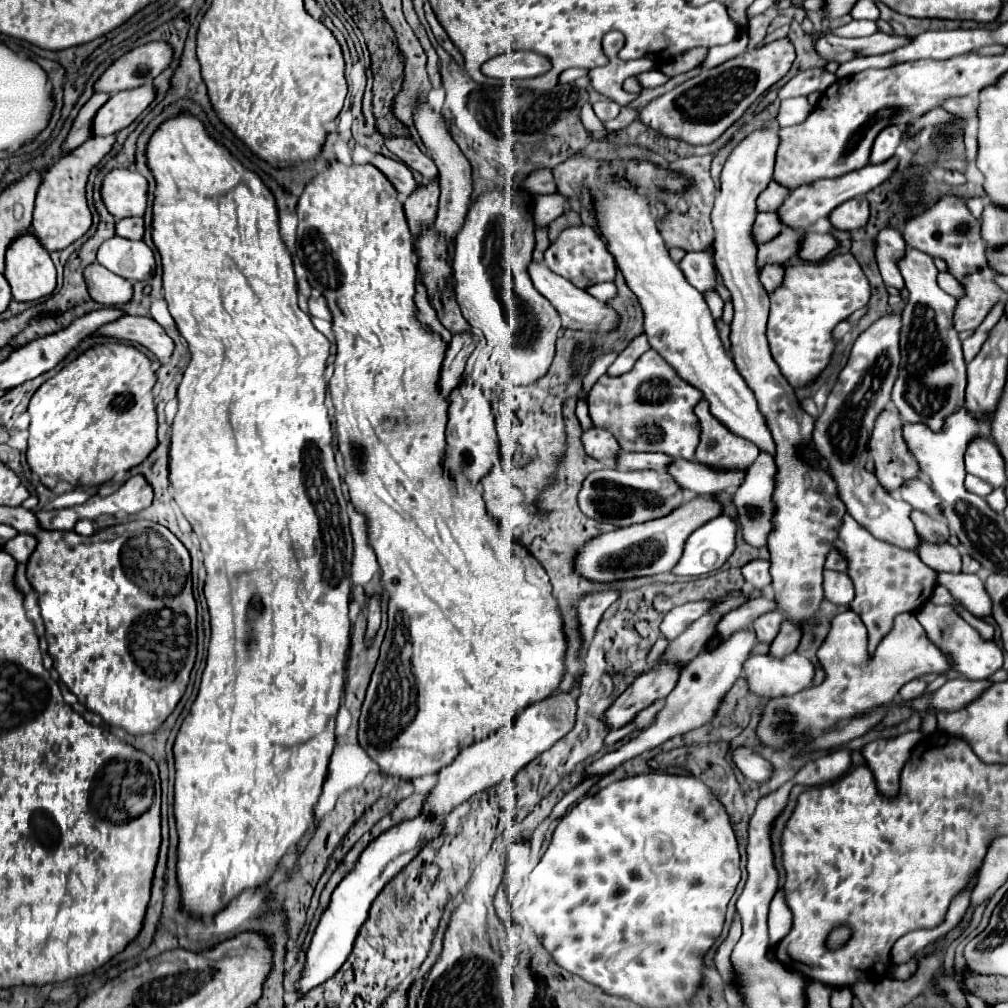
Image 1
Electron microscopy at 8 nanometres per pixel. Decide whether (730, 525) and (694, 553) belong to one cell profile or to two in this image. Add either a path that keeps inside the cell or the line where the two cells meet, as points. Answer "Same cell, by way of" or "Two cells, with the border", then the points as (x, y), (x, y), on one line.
Same cell, by way of (712, 540)

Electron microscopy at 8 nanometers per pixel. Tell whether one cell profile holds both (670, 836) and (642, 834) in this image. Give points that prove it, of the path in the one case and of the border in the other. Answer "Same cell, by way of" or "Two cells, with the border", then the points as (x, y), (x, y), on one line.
Same cell, by way of (657, 827)

